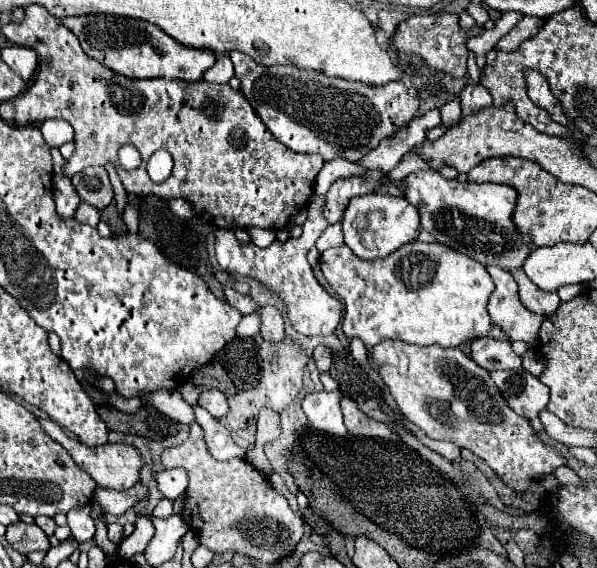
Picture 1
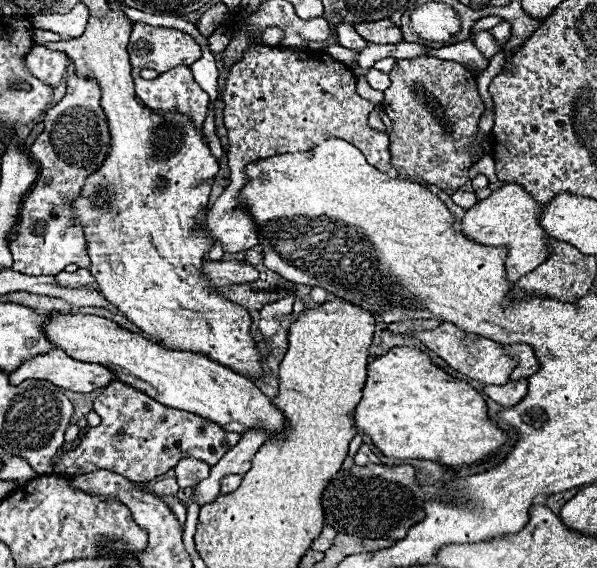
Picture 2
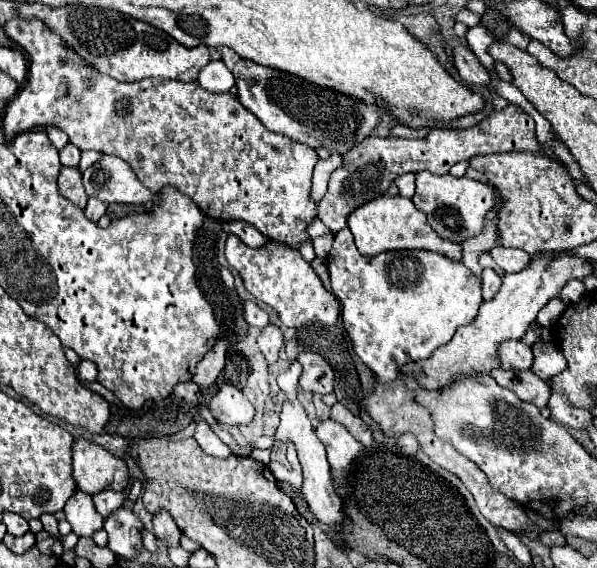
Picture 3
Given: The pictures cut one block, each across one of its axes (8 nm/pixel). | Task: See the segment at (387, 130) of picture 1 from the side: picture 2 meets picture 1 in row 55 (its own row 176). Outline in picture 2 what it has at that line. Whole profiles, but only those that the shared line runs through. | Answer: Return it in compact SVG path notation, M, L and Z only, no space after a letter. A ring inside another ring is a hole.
M256 46L244 52L242 62L228 72L222 92L224 126L228 132L228 168L230 182L206 212L202 230L222 244L224 252L246 252L258 244L256 226L248 212L238 208L238 190L248 182L244 168L250 162L276 154L306 152L328 138L344 138L366 156L368 164L386 172L390 170L388 134L368 126L368 114L374 104L356 94L352 72L328 56L324 50L288 50Z

